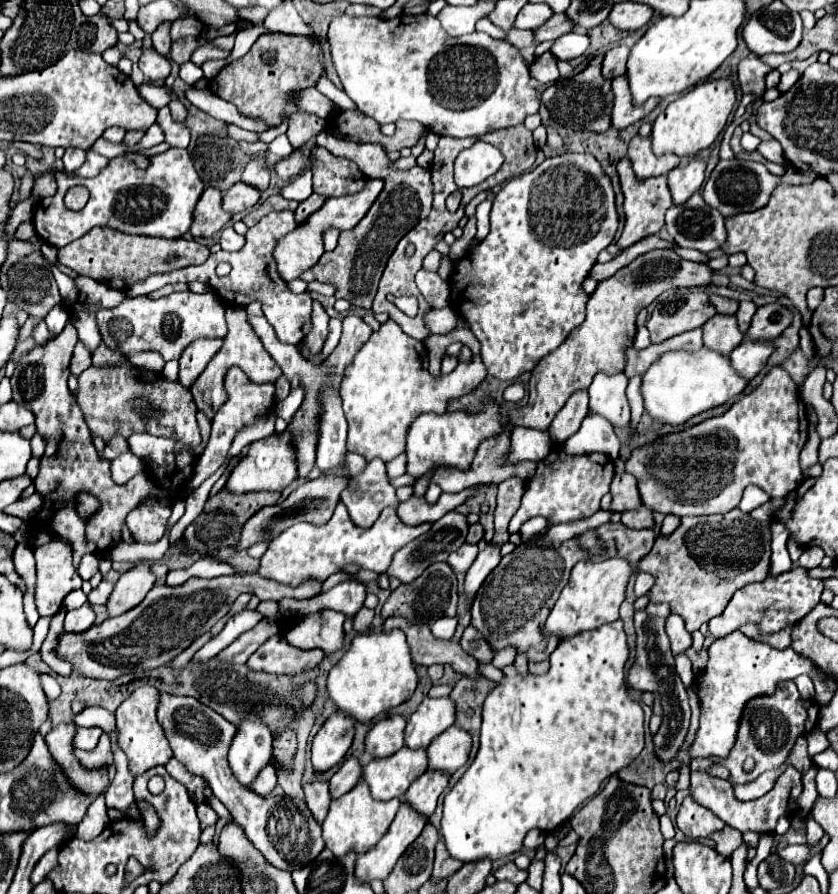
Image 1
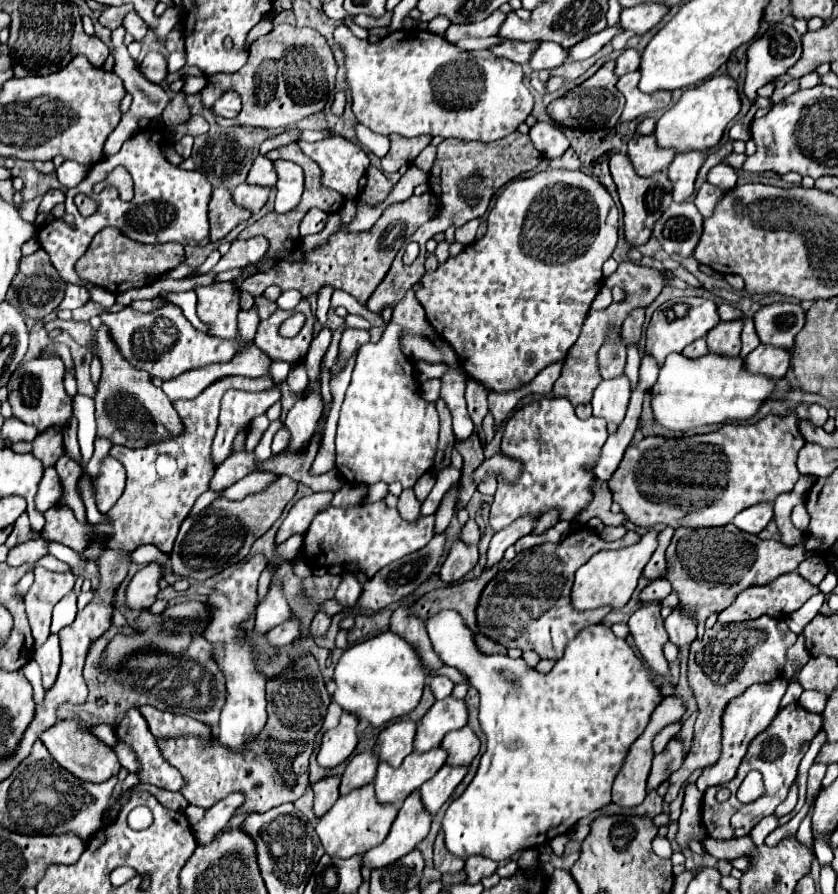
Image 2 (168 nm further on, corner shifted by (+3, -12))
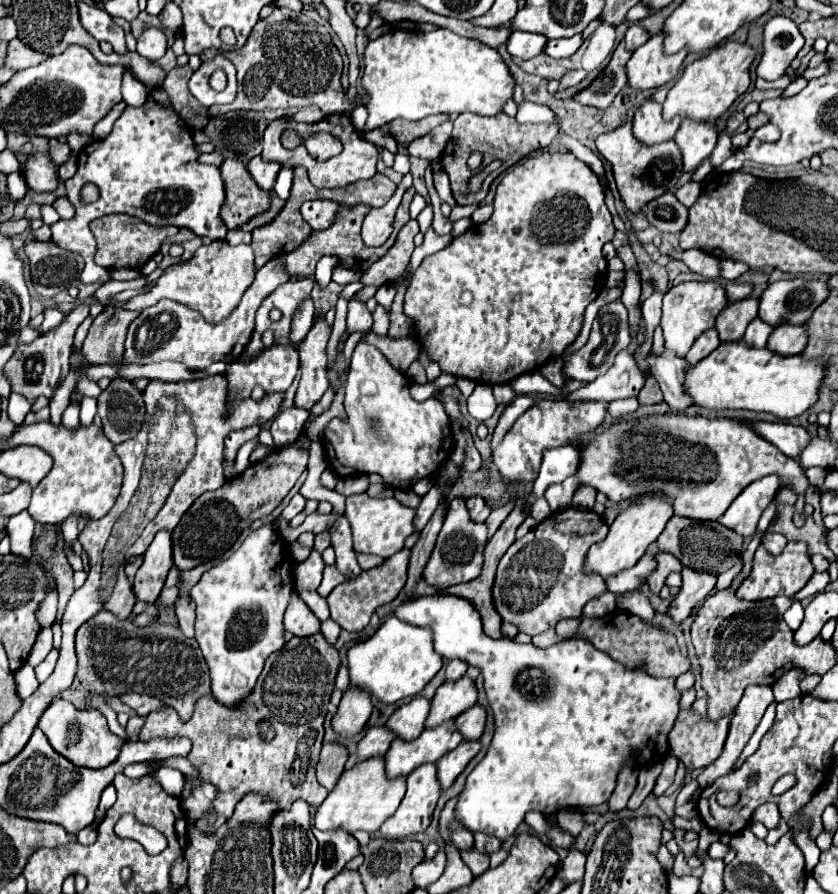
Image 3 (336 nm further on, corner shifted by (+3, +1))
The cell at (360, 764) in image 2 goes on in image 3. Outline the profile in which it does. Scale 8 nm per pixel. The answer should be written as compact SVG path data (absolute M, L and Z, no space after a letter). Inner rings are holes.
M386 726L368 728L364 738L356 746L356 752L350 754L350 758L346 762L346 768L356 766L360 760L368 760L368 758L374 758L374 756L384 756L394 738L396 736Z

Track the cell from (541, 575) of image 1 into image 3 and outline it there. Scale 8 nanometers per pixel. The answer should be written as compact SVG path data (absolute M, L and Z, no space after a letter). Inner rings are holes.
M568 508L568 510L558 510L550 514L524 538L518 538L502 556L496 572L496 582L494 582L494 604L502 620L516 624L520 632L536 636L546 632L548 628L554 628L562 618L578 618L588 600L606 592L604 580L598 574L584 572L584 560L586 560L588 548L604 540L606 534L608 534L608 526L602 522L602 518L596 512L592 510L582 512L576 508Z

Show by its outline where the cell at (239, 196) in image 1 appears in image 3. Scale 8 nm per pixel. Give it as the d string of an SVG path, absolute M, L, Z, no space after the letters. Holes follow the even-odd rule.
M256 156L256 158L252 158L252 160L248 162L248 170L250 170L252 178L254 178L254 180L258 182L258 186L264 188L264 190L272 190L280 168L282 168L282 164L264 162L260 156Z

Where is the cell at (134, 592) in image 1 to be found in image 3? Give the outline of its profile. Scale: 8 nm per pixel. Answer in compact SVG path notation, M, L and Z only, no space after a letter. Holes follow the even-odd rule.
M160 530L152 544L148 546L146 554L144 554L144 562L134 578L134 592L138 596L138 600L154 604L168 570L172 568L172 534L168 530Z

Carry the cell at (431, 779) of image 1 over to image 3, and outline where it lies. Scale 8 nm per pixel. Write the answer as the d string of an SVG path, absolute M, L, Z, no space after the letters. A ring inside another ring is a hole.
M464 740L460 746L456 746L452 752L444 754L438 760L438 780L442 784L442 790L448 790L452 782L458 778L458 774L468 766L468 762L480 752L480 740L468 742Z

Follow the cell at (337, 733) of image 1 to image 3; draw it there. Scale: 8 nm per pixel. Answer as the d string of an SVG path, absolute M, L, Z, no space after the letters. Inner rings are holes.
M346 690L342 694L338 712L332 720L332 728L338 734L354 736L358 734L372 714L372 696L364 694L364 690Z

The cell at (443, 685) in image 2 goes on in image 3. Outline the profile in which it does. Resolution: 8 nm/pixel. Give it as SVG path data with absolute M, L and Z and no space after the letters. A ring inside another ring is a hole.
M450 660L450 664L446 666L446 680L458 680L466 674L466 670L468 664L464 664L464 660Z

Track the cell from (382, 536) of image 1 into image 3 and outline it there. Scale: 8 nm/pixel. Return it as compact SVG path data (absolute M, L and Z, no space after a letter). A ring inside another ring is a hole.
M354 494L346 498L346 518L354 534L354 550L358 554L376 554L388 558L402 550L404 540L414 532L412 520L414 510L402 506L396 498L370 498L364 494Z

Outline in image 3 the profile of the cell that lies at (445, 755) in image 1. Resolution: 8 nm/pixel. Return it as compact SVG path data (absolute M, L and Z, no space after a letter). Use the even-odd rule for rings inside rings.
M480 704L472 706L470 710L466 710L456 718L456 726L462 732L464 740L478 740L484 732L484 724L486 724L486 710Z

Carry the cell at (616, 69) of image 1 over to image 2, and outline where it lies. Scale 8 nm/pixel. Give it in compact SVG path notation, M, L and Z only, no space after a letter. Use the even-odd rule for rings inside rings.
M626 49L618 59L616 59L616 77L622 77L626 73L632 73L636 71L640 65L640 53L636 49Z

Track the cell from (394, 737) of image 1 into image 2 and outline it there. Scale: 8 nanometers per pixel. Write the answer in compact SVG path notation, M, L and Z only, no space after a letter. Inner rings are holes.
M412 721L392 723L380 731L374 753L378 755L380 761L384 761L392 767L400 767L404 757L412 753L414 733L416 733L416 723L412 723Z

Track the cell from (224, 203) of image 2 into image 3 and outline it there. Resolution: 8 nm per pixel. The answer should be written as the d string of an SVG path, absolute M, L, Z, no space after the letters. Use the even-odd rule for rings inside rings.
M228 158L222 164L222 178L228 196L222 208L222 218L228 228L244 226L252 218L264 214L272 204L272 192L256 186L246 164L248 162L242 158Z

